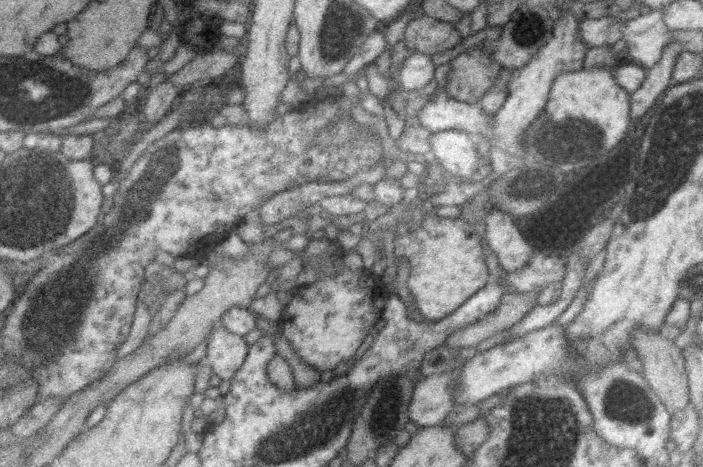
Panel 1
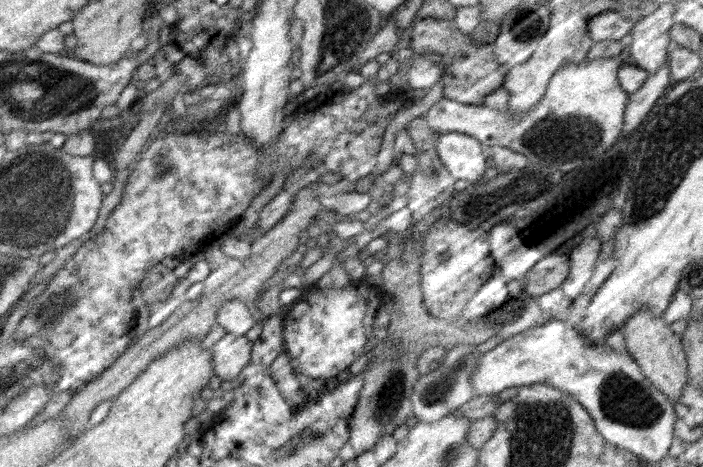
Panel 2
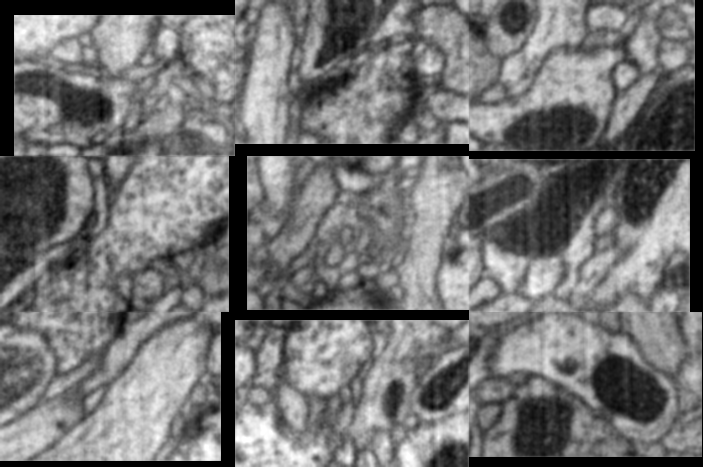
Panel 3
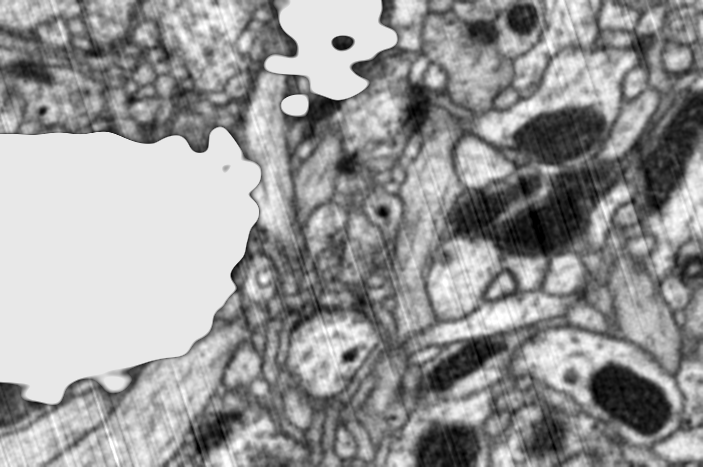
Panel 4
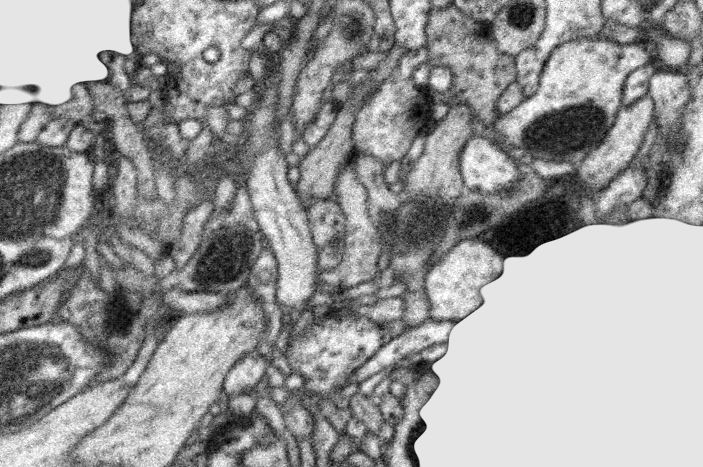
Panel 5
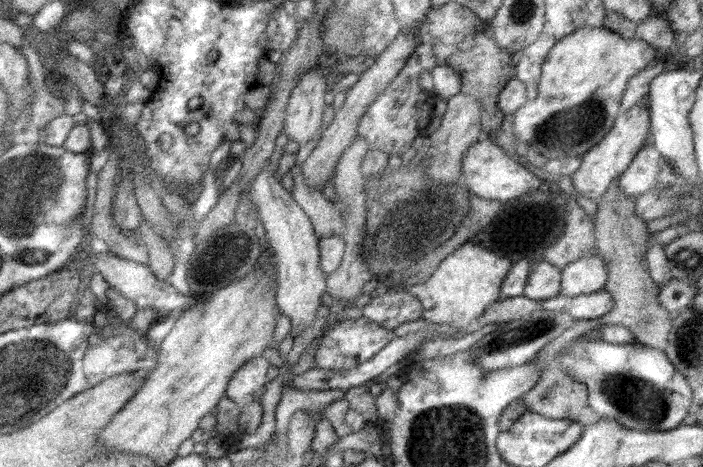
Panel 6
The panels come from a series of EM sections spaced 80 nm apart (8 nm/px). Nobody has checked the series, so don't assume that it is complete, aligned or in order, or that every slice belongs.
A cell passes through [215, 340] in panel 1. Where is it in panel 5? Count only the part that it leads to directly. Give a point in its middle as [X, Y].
[247, 373]

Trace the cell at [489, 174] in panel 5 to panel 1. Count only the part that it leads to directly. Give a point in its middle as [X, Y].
[457, 152]

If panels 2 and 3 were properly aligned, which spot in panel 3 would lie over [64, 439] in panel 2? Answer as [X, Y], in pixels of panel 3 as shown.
[50, 433]

